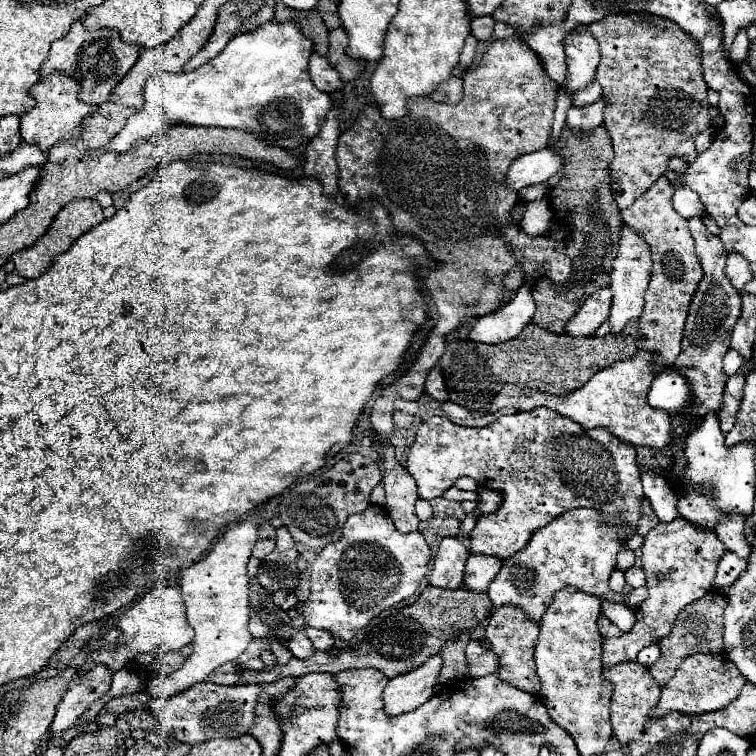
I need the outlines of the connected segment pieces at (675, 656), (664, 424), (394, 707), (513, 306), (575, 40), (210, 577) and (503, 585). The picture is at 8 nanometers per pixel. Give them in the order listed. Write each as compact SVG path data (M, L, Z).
M709 592L705 594L701 600L693 602L693 604L687 604L679 614L677 614L677 620L675 620L675 626L671 628L671 634L667 638L663 638L659 642L659 648L661 648L661 658L657 660L657 664L653 664L649 668L651 676L657 680L657 684L663 688L671 676L675 674L675 670L679 668L679 664L687 658L687 656L693 656L693 654L699 654L699 652L711 652L711 654L719 654L723 650L723 644L721 644L721 636L723 636L723 612L725 612L725 606L727 606L727 600L723 594L717 594L717 592Z
M637 350L629 360L617 360L611 366L595 372L587 384L569 392L567 396L553 396L543 390L527 389L526 391L513 384L505 384L505 391L494 395L485 411L472 412L450 400L443 402L441 408L451 418L475 419L506 406L513 406L517 410L533 410L537 406L547 406L559 412L561 416L567 416L579 422L583 428L603 426L611 430L615 436L631 442L633 446L665 450L669 440L673 440L671 416L665 410L651 408L647 402L647 394L649 394L649 384L653 382L653 376L657 372L663 372L663 370L677 372L677 366L659 366L655 360L657 360L655 352Z
M433 656L413 672L391 678L383 690L385 714L399 716L425 704L433 696L439 668L441 668L441 658Z
M519 288L499 312L491 312L485 316L485 320L477 320L481 326L481 338L479 342L497 344L515 338L525 324L531 322L535 312L533 296L529 288Z
M573 30L565 38L565 54L567 76L561 88L569 94L575 94L595 80L595 70L599 66L599 46L589 32Z
M253 512L249 518L241 522L233 522L225 528L219 536L211 552L195 562L193 566L181 572L181 592L185 598L187 608L187 622L195 630L193 638L193 652L181 666L181 670L169 676L155 676L148 682L147 691L153 698L171 698L179 692L185 692L197 682L203 682L215 668L221 664L237 660L251 642L251 634L247 630L249 622L249 576L247 576L247 562L251 558L251 550L257 542L259 532L259 518Z
M575 508L557 516L547 526L533 532L529 544L521 552L503 560L501 572L487 588L487 596L495 608L515 606L531 620L541 620L555 592L569 584L585 594L597 598L607 596L621 602L621 596L611 592L607 582L609 574L615 570L617 554L627 548L629 538L619 536L623 524L619 516L611 520L607 514L593 508Z

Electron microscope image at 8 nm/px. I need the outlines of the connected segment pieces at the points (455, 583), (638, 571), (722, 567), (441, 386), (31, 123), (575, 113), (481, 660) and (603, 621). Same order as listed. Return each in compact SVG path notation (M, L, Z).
M443 538L437 550L437 556L433 560L429 584L437 588L449 588L449 590L459 588L463 580L467 556L469 552L459 542L459 538Z
M639 566L629 568L629 570L625 572L625 578L627 578L627 584L629 584L631 588L641 588L641 586L645 584L645 572L643 572L643 568L639 568Z
M725 550L719 564L717 564L717 576L715 576L713 588L717 592L727 592L727 588L739 578L739 574L745 570L745 566L747 566L745 558L733 556L733 552Z
M435 366L429 376L427 376L427 382L425 382L425 392L435 398L435 400L447 400L447 388L445 388L445 378L443 378L443 372L439 366Z
M53 72L51 76L45 78L45 82L35 84L29 90L29 96L35 98L35 106L29 112L21 114L21 140L27 144L37 144L41 152L47 152L55 142L75 136L81 120L95 108L91 104L79 102L77 92L79 92L77 82L69 76L61 76L59 72Z
M597 100L595 104L589 104L585 108L573 108L567 112L567 128L589 132L597 126L603 124L603 110L605 110L605 100Z
M471 640L467 646L467 662L471 678L481 678L487 674L495 674L499 670L497 654L483 646L481 640Z
M599 616L599 620L597 620L597 624L599 624L599 632L603 634L603 636L621 636L623 632L617 628L617 626L613 626L609 620L607 620L607 616Z

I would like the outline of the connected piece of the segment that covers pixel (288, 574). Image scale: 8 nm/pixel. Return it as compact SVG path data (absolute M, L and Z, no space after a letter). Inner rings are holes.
M281 526L277 530L277 546L261 562L257 582L267 592L277 592L281 588L293 590L297 586L297 580L299 580L297 578L297 566L295 566L297 556L299 556L299 552L297 552L295 540L291 538L289 530L285 526Z

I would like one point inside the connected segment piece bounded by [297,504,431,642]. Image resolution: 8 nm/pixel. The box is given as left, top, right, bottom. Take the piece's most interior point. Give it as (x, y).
(371, 567)

